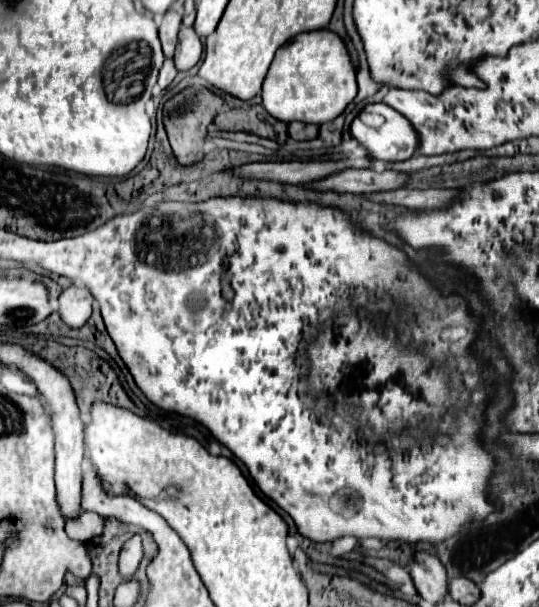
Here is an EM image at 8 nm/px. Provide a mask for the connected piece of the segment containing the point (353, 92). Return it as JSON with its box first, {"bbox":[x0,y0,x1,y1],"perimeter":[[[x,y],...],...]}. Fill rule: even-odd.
{"bbox":[261,28,357,124],"perimeter":[[[325,28],[289,40],[289,44],[277,50],[265,76],[261,96],[263,108],[285,124],[295,120],[303,124],[325,124],[335,120],[357,96],[355,68],[341,38]]]}

